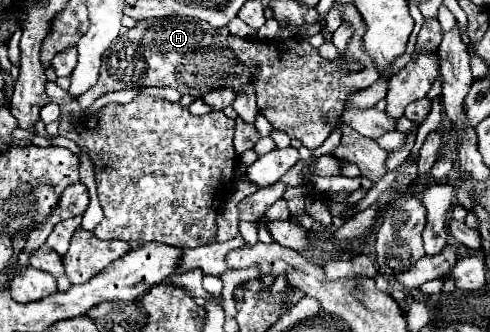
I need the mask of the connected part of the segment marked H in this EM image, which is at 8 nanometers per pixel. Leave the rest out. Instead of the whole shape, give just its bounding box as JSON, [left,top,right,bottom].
[80,17,378,149]

